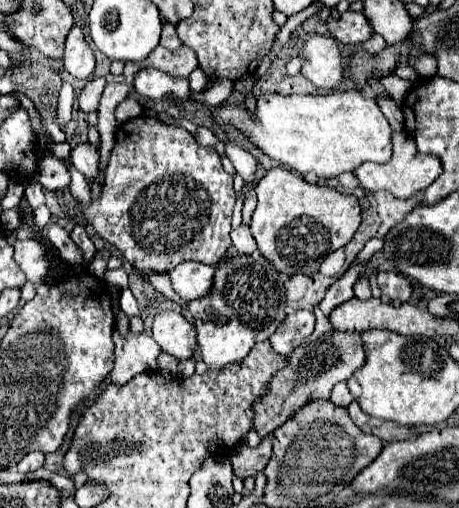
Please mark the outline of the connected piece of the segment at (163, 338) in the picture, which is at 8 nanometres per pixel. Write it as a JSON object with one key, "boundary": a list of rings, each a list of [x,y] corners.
{"boundary":[[[172,309],[156,315],[152,325],[152,337],[164,353],[174,355],[176,359],[188,359],[196,349],[194,325],[190,325],[182,313]]]}

